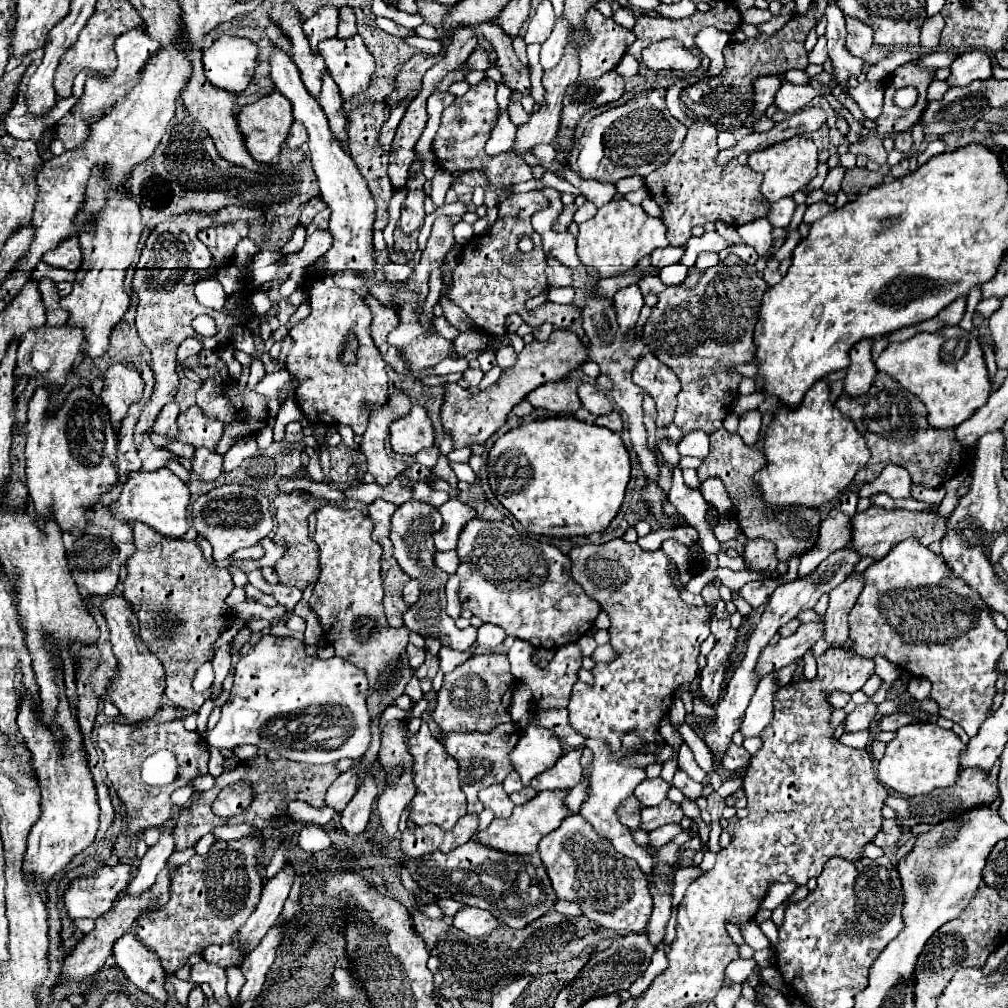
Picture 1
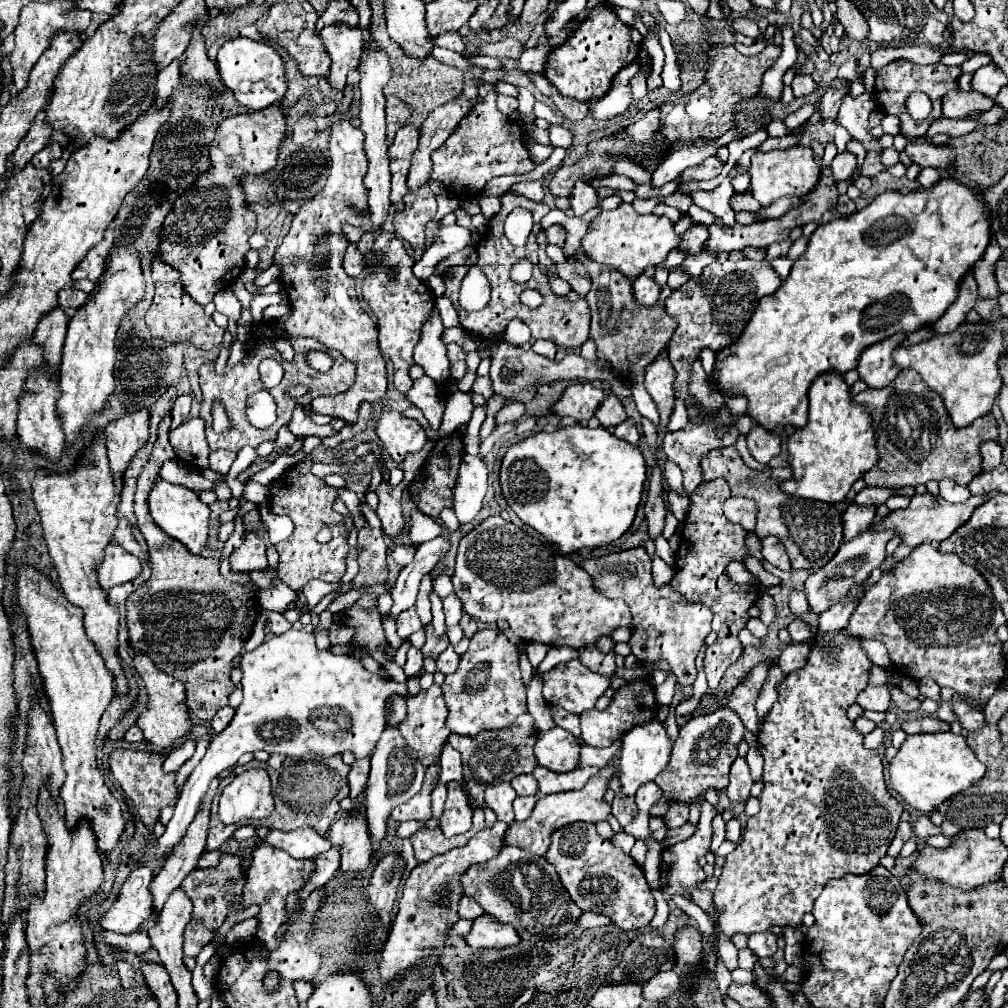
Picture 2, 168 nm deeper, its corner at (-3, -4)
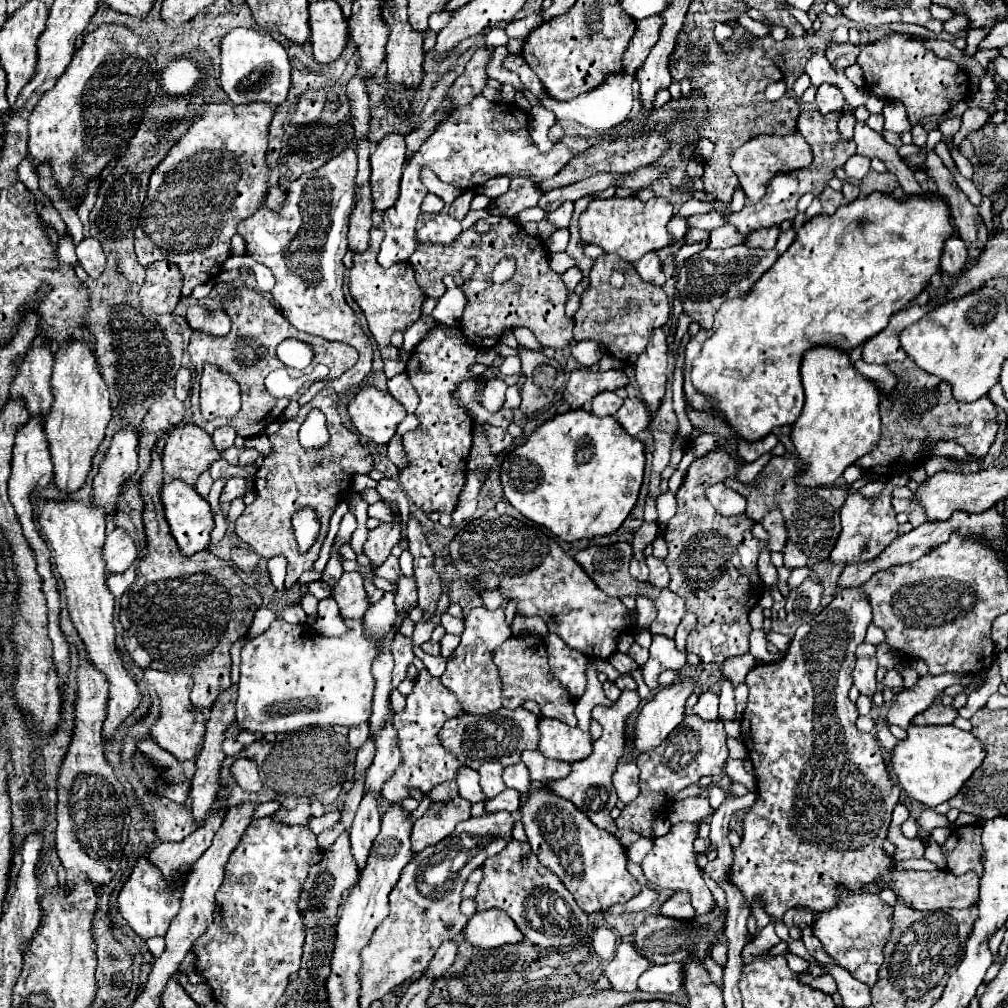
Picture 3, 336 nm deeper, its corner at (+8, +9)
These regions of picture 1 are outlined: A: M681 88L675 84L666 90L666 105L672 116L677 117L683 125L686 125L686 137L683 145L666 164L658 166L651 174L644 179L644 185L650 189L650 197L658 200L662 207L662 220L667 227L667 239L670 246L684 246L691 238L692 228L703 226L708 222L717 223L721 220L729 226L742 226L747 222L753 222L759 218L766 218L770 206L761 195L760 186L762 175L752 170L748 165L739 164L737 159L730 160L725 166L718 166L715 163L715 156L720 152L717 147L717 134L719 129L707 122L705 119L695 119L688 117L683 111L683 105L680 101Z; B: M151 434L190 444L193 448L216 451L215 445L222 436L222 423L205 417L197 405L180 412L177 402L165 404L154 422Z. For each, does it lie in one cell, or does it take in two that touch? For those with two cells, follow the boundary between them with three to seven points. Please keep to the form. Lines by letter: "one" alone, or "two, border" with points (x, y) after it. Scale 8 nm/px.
A: one
B: two, border (180, 412), (176, 417), (177, 430), (174, 439)

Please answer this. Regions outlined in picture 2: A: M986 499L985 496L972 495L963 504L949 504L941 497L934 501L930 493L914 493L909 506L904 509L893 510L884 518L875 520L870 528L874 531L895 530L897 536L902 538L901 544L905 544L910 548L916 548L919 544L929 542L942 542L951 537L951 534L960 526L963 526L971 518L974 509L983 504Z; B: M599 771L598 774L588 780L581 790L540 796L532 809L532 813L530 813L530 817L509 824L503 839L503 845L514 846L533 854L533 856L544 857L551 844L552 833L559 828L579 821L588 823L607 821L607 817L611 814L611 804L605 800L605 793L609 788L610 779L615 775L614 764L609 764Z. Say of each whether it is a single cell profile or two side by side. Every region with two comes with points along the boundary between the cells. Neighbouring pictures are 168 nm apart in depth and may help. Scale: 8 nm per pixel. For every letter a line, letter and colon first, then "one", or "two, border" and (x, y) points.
A: one
B: one

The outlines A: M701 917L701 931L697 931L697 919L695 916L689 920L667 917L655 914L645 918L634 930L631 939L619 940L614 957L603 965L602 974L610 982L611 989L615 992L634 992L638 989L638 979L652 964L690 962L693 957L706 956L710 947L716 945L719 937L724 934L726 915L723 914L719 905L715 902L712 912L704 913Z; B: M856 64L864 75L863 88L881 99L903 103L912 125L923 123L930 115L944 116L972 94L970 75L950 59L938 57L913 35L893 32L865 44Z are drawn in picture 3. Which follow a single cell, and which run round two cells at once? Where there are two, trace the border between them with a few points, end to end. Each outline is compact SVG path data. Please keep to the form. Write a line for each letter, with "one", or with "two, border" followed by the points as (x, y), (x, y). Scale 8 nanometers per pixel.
A: two, border (631, 939), (633, 945), (652, 963)
B: one

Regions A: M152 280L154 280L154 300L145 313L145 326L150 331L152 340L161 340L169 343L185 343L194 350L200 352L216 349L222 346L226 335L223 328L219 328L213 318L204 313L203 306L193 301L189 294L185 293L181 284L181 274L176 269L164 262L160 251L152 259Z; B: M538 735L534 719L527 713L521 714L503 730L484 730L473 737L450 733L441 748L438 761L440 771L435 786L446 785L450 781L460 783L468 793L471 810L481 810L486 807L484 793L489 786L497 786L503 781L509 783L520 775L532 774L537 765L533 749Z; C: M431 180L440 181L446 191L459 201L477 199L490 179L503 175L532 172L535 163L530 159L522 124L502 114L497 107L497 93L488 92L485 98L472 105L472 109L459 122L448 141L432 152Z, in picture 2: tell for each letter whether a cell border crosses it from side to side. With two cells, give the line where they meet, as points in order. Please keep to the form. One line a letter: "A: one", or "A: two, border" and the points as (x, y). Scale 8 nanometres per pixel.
A: one
B: two, border (449, 740), (451, 746), (460, 756), (462, 779), (465, 786)
C: one

